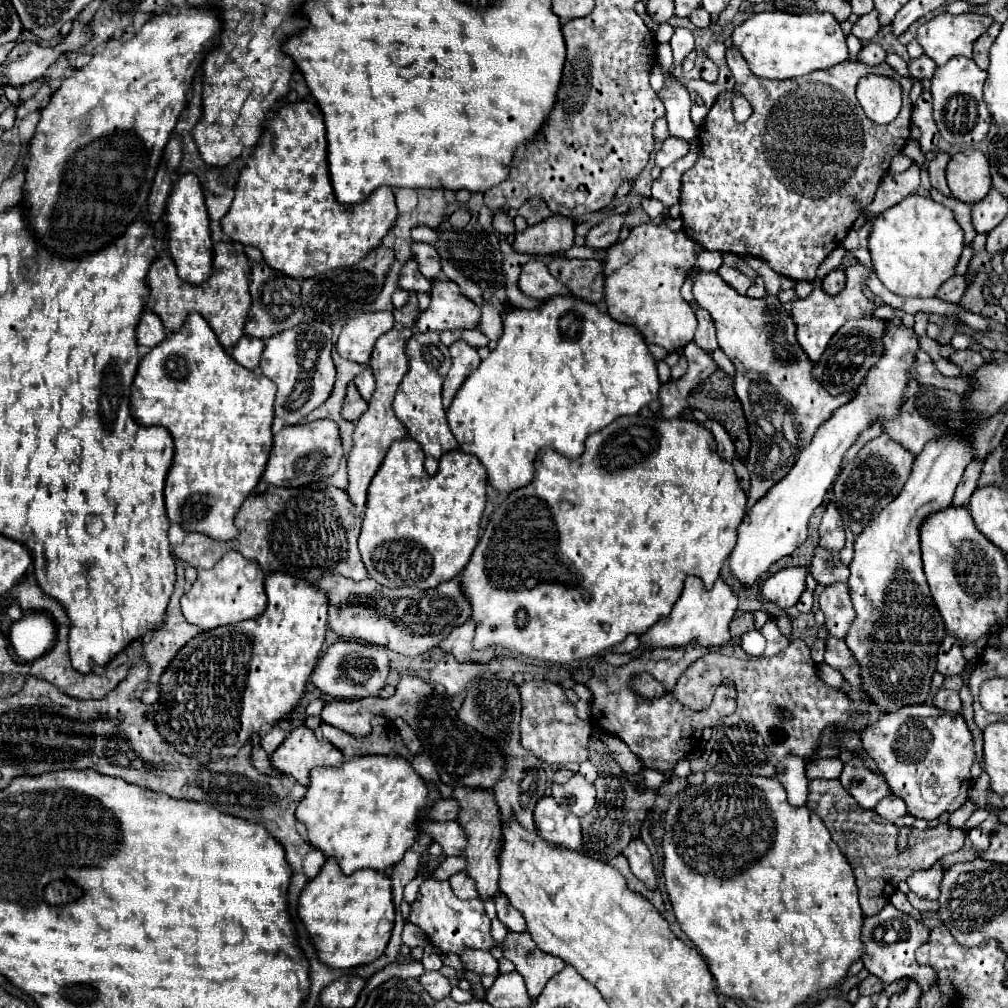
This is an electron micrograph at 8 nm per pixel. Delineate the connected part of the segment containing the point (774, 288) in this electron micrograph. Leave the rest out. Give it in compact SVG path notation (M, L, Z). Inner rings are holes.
M746 257L746 259L748 259L748 265L750 265L752 269L756 269L756 271L764 277L766 291L768 291L768 293L778 293L780 287L782 287L784 277L778 275L766 261L762 261L762 259L758 259L758 257Z

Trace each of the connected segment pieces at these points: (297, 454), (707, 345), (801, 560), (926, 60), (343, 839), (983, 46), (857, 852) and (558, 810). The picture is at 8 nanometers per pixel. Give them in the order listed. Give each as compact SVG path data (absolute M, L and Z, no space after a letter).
M330 419L300 423L300 425L286 425L282 431L274 435L274 447L268 459L268 467L262 475L262 481L276 487L302 487L314 481L326 481L332 477L344 455L340 429Z
M698 309L696 315L698 315L698 329L696 329L696 335L694 335L694 343L698 347L702 347L704 351L718 349L716 327L714 327L714 321L712 321L710 313L706 309Z
M810 523L810 529L808 529L808 539L788 557L782 557L778 563L774 563L770 567L770 573L776 573L780 571L782 567L792 567L792 565L802 565L802 567L808 567L810 565L810 559L814 555L814 549L818 547L818 525L820 523Z
M922 55L922 57L912 59L912 61L908 63L908 71L910 71L910 75L912 75L914 79L918 79L918 81L922 81L922 79L932 81L936 69L938 69L936 63L934 63L928 55Z
M362 755L346 761L338 769L312 769L310 777L308 793L300 801L296 817L308 827L308 841L326 857L336 857L346 875L356 869L384 871L396 865L420 835L418 817L428 803L428 785L408 759L396 755Z
M994 23L982 37L978 37L978 41L974 43L974 61L980 69L988 69L988 53L990 53L990 45L994 43L996 35L998 35L1000 25Z
M838 779L810 781L810 793L808 793L806 807L812 809L816 815L820 815L820 819L832 833L834 843L848 857L848 861L854 869L854 875L856 875L856 883L858 883L858 891L860 891L860 905L862 905L862 911L866 917L880 913L882 907L890 901L892 893L898 889L898 883L906 881L910 877L910 873L914 873L918 869L928 869L944 855L962 849L962 845L968 837L966 829L950 827L944 823L938 823L936 827L930 827L924 831L920 831L916 827L908 827L910 835L908 835L906 847L898 849L898 833L904 827L896 827L894 823L882 819L876 811L860 807L854 801L854 797L850 797L850 793L846 793L842 783L838 783Z
M546 795L538 801L534 809L534 821L540 831L540 837L546 839L552 845L566 847L570 851L582 849L582 829L580 819L570 813L568 809L562 809L554 797Z

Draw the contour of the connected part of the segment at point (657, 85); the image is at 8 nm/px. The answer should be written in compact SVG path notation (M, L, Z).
M655 64L650 74L650 84L654 90L661 90L666 82L666 76L664 75L664 68Z

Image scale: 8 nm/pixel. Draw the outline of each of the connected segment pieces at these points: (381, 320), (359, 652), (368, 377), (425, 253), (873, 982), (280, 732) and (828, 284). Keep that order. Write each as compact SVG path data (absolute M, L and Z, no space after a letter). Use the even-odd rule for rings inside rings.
M380 311L380 313L362 313L354 319L350 319L336 343L336 349L342 359L368 365L372 357L374 343L380 335L388 333L392 329L392 313Z
M342 639L326 649L322 659L314 667L312 681L322 693L332 695L336 699L362 699L362 697L370 697L370 695L376 697L378 687L370 689L370 675L388 675L388 669L390 669L390 661L388 661L388 655L384 649L366 645L362 641L344 641ZM344 665L346 665L346 673L343 671Z
M366 367L366 369L364 369L364 371L354 379L354 383L356 383L360 395L362 395L366 401L370 401L370 397L374 395L374 389L376 389L376 381L374 381L372 369Z
M414 243L412 251L416 255L416 261L420 265L420 273L428 279L436 279L442 271L442 263L440 263L440 255L438 251L428 245L428 243Z
M868 975L864 979L864 983L860 985L860 995L868 995L868 997L874 997L874 995L880 995L882 993L882 979L874 977L874 975Z
M274 725L274 729L270 729L264 737L262 737L262 747L266 749L266 753L274 753L280 745L282 745L282 741L286 739L286 731L282 729L282 727L278 727L278 725Z
M834 269L834 271L830 271L830 273L822 279L822 289L824 289L826 293L830 293L830 295L836 295L836 293L842 291L844 281L846 281L844 269Z

